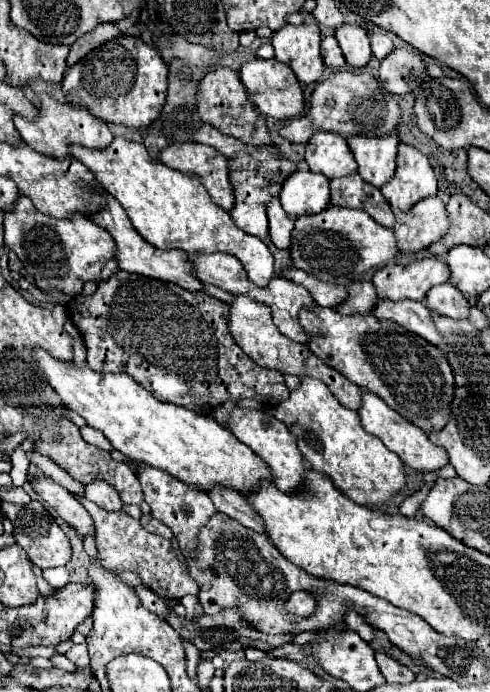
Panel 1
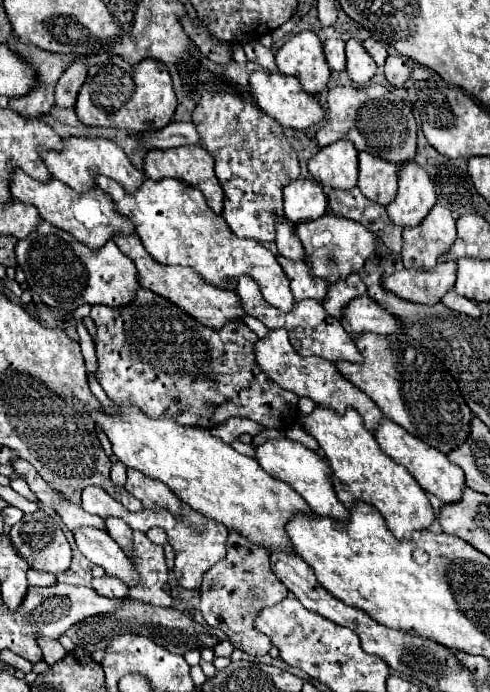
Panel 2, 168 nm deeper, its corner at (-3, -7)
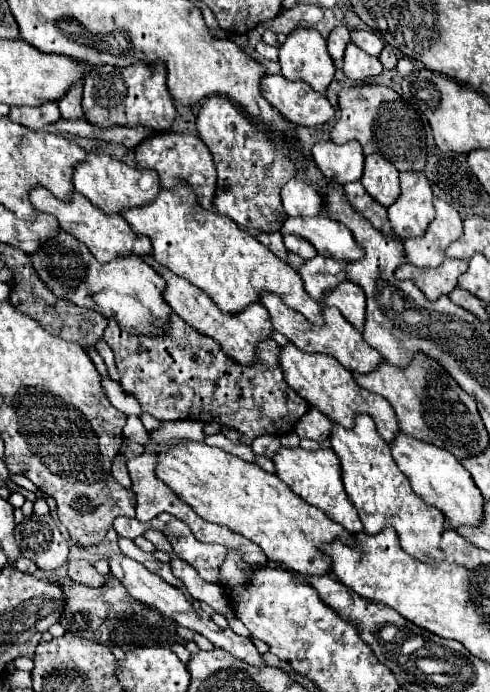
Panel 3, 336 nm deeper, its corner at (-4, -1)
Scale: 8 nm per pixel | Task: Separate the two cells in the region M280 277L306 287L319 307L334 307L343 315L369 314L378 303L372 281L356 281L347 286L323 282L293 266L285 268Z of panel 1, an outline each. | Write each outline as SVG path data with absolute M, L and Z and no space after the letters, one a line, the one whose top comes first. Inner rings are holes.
M293 266L285 268L280 277L291 280L295 284L306 287L314 302L319 307L334 307L344 302L348 296L347 286L323 282L308 272L303 272Z
M356 281L347 284L348 296L344 302L334 306L343 315L369 314L378 303L378 296L372 281Z

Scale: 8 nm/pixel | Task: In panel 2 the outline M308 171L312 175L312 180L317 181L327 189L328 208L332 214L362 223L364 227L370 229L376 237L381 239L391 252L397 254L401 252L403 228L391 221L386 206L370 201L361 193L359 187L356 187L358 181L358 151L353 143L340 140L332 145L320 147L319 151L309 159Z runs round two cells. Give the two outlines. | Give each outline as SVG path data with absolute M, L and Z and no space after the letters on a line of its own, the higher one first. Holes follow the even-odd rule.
M346 140L320 147L309 159L308 171L325 189L352 189L358 181L358 151Z
M356 186L352 189L330 188L327 194L328 208L332 214L362 223L391 252L401 252L403 228L391 221L386 206L370 201Z

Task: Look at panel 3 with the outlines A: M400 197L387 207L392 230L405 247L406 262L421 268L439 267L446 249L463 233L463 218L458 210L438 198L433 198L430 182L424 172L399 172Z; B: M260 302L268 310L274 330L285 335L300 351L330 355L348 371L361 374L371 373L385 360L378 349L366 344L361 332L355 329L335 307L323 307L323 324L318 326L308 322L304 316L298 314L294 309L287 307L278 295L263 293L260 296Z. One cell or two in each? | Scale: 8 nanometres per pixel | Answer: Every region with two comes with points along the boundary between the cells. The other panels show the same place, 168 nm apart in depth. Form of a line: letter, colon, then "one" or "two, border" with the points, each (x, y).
A: two, border (433, 198), (434, 217), (429, 222), (425, 232), (417, 237), (406, 238), (403, 242)
B: one

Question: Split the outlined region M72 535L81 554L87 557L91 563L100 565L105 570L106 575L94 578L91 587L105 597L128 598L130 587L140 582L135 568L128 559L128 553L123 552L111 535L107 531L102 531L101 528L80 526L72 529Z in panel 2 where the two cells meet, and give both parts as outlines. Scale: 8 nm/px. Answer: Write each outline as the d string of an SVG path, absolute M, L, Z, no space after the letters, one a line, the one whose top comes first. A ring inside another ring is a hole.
M80 526L72 529L72 535L81 554L94 565L100 565L107 575L120 579L128 587L140 582L128 553L117 545L111 535L101 528Z
M105 575L103 577L94 578L91 582L91 587L97 590L97 593L105 595L105 597L116 597L116 598L128 598L130 587L120 579L111 577L111 575Z

